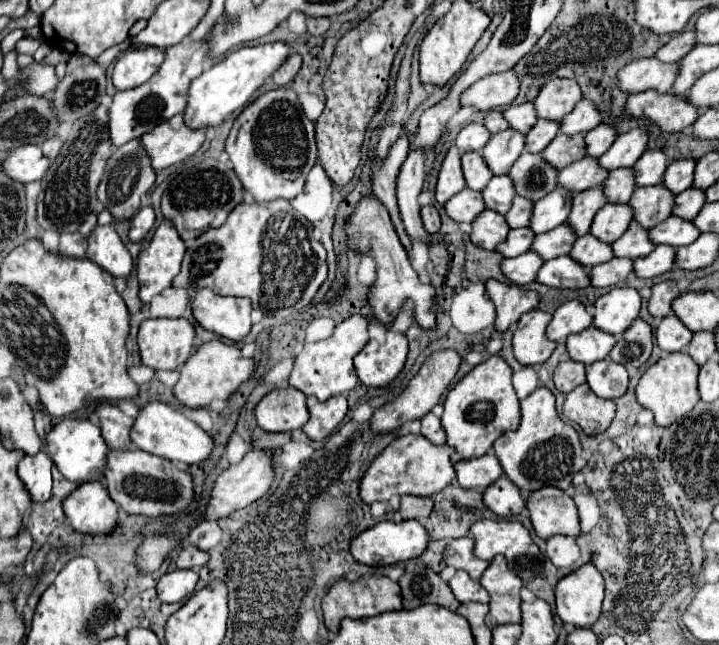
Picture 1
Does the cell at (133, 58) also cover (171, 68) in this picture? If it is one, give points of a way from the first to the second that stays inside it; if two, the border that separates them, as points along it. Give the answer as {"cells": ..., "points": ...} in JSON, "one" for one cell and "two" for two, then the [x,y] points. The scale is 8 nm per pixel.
{"cells":"two","points":[[117,90],[135,89],[147,83],[160,70],[165,59],[165,50]]}

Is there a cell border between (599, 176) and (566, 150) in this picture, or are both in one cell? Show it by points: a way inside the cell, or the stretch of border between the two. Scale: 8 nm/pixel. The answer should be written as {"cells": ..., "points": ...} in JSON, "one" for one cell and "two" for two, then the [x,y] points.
{"cells":"two","points":[[558,172],[564,170],[568,165],[571,165],[572,163],[575,163],[576,161],[579,161],[580,159],[586,157]]}

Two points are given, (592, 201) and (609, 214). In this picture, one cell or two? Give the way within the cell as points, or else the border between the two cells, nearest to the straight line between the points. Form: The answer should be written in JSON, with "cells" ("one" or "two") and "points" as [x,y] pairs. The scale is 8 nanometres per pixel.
{"cells":"two","points":[[589,234],[590,227],[592,226],[592,221],[594,220],[596,213],[602,207],[604,207],[604,205],[606,205],[607,202]]}

